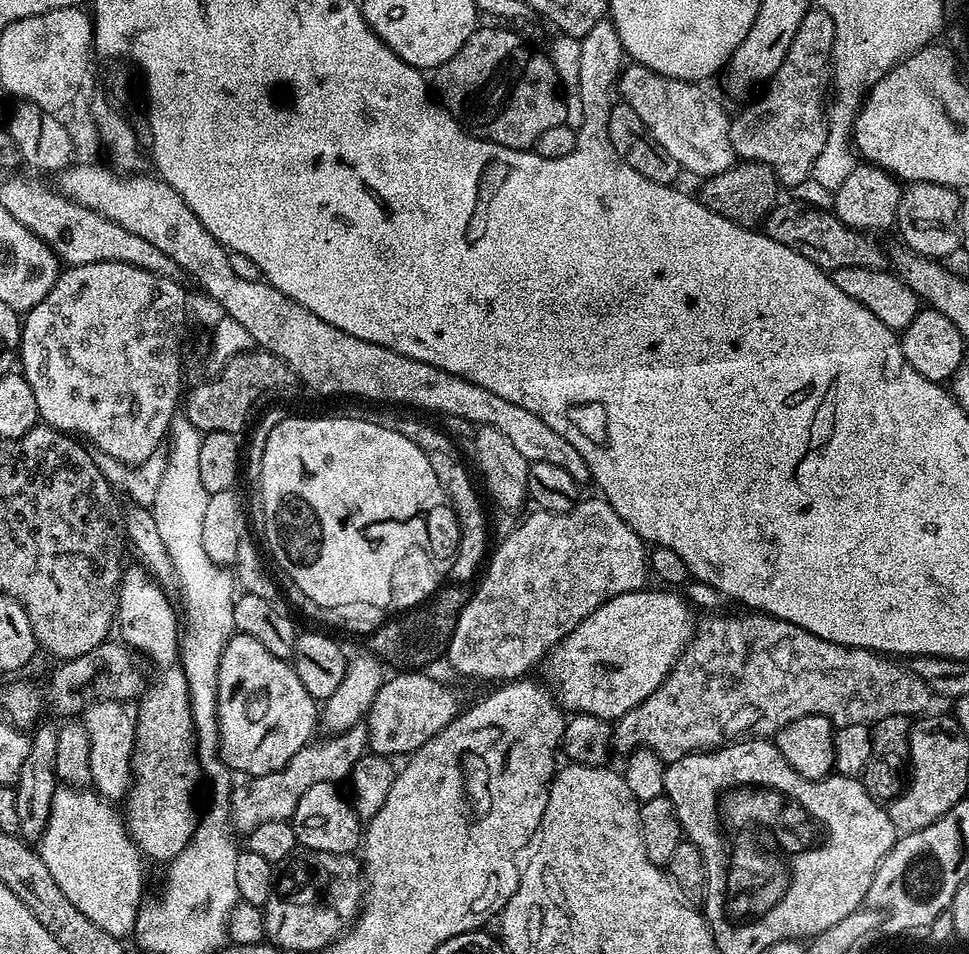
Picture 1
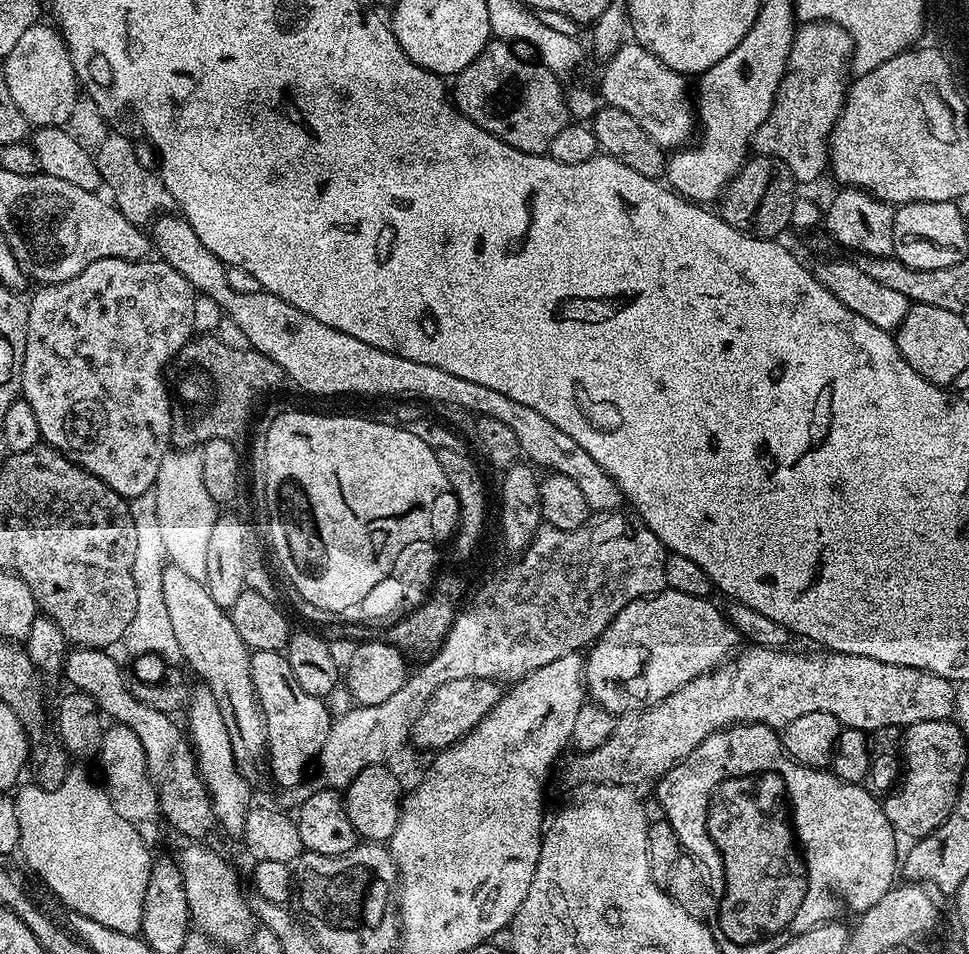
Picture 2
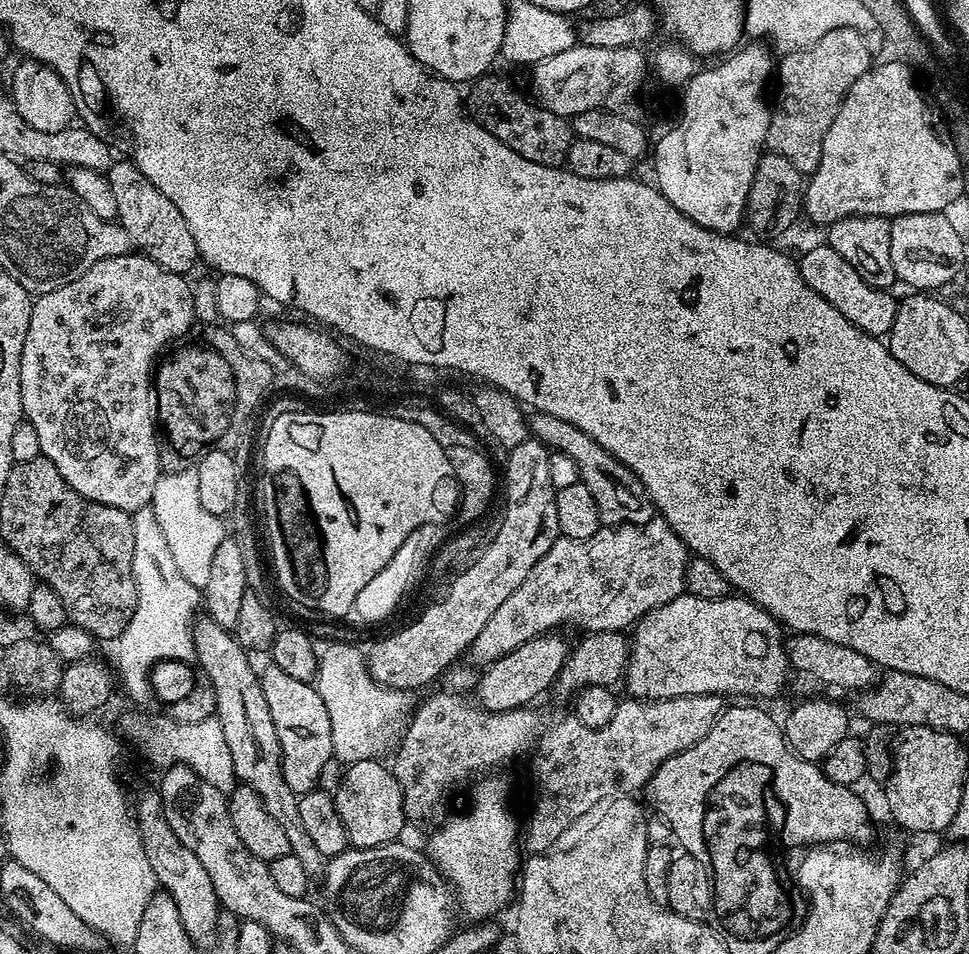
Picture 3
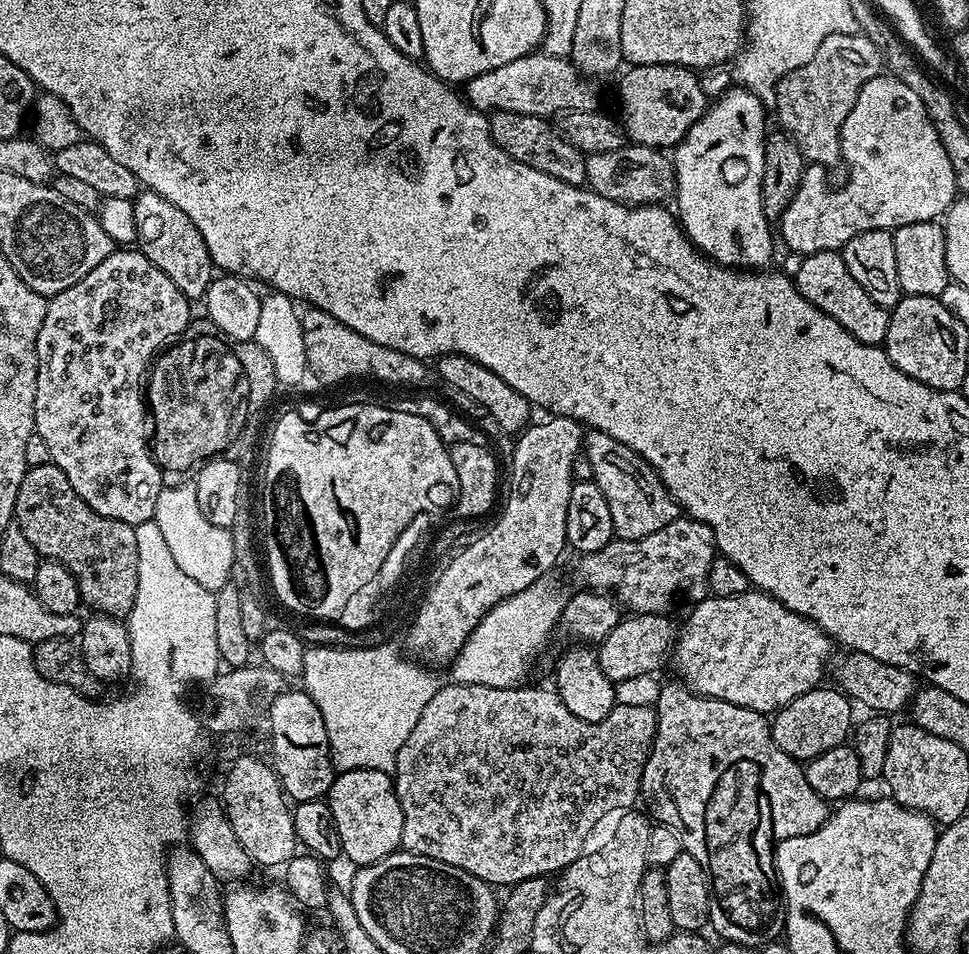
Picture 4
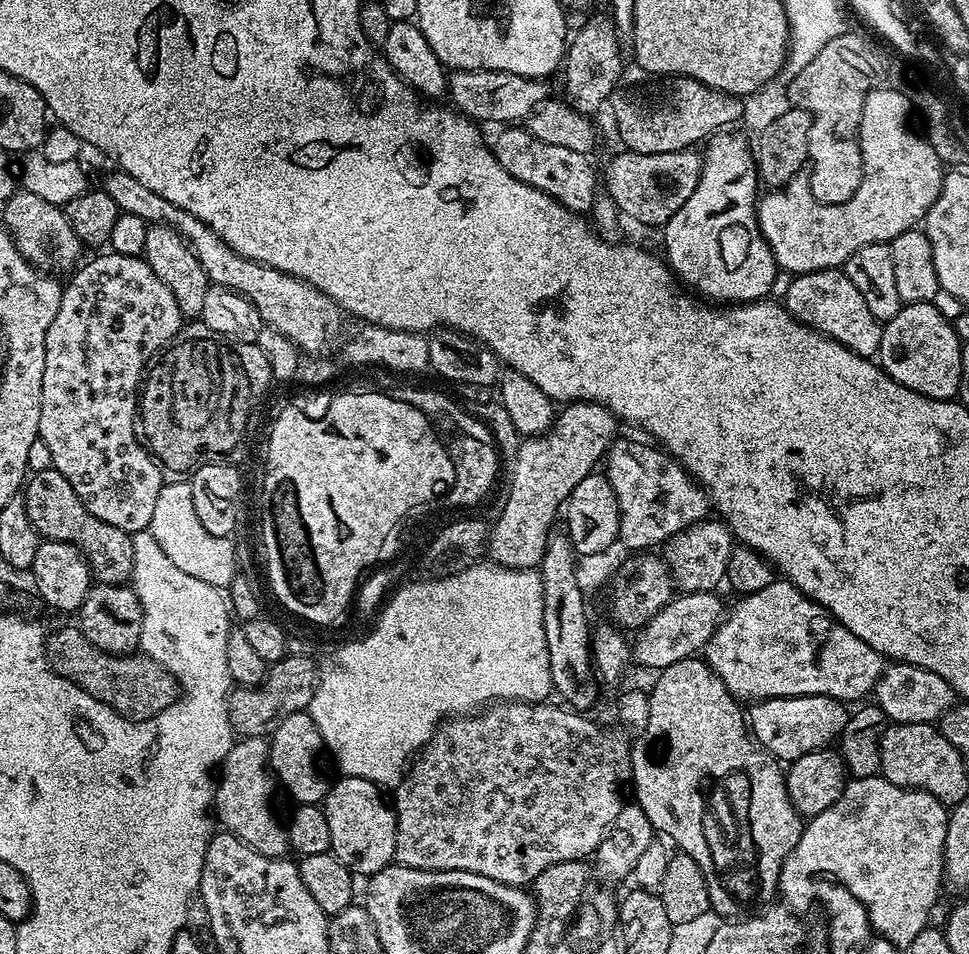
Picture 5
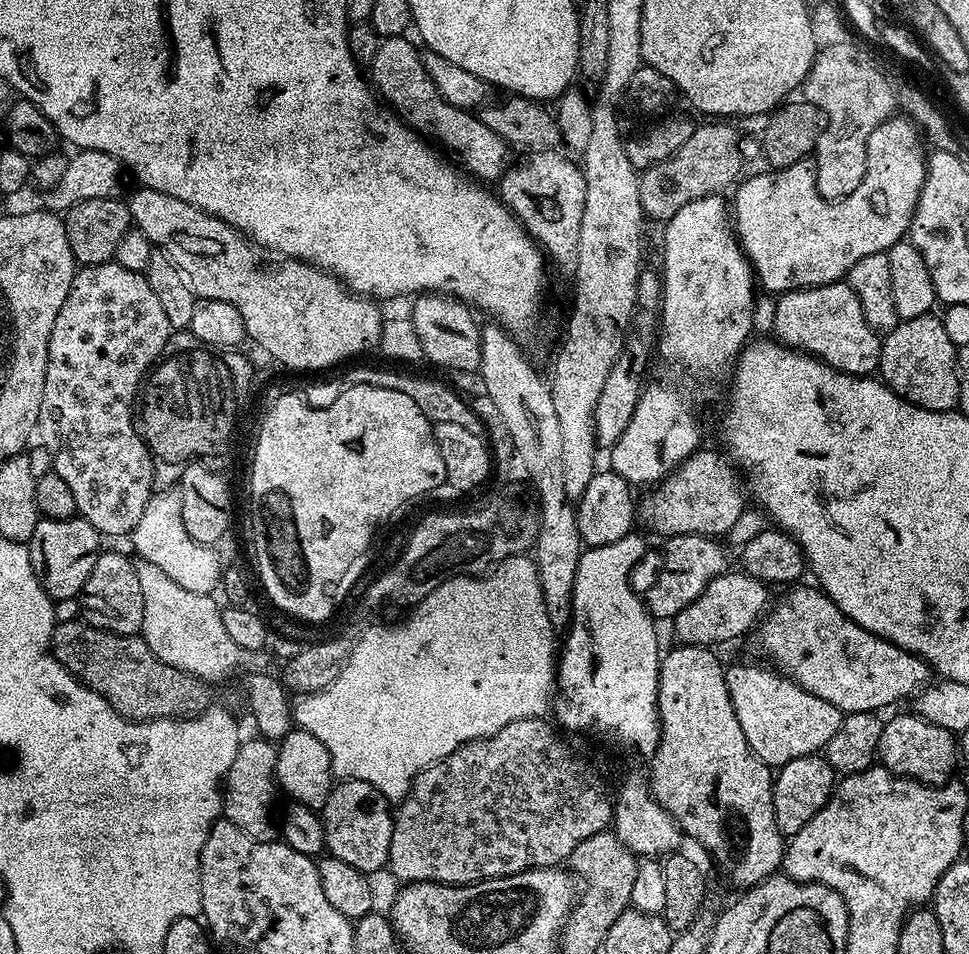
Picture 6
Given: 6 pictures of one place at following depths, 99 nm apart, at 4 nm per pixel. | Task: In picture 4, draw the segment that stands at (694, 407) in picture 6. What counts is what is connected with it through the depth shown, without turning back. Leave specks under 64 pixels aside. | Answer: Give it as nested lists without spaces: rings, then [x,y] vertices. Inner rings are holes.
[[[732,86],[729,92],[724,92],[716,101],[714,99],[707,105],[704,113],[696,124],[690,126],[689,132],[680,140],[679,144],[671,149],[672,173],[676,176],[676,191],[674,193],[675,215],[680,221],[680,227],[687,234],[689,242],[703,252],[705,256],[723,264],[726,268],[738,268],[741,270],[764,270],[769,267],[772,260],[772,236],[774,240],[773,225],[766,218],[762,210],[762,174],[764,173],[764,141],[766,139],[766,127],[764,128],[764,111],[766,105],[753,92],[747,88]]]

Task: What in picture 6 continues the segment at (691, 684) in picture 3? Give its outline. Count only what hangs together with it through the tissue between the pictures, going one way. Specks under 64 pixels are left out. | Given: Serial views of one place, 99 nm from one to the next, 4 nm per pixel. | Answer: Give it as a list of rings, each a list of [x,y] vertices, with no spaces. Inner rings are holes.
[[[789,587],[780,605],[759,621],[754,632],[763,659],[780,675],[830,702],[842,714],[879,713],[887,704],[915,697],[929,683],[930,666],[925,660],[846,618],[819,587],[800,587]]]

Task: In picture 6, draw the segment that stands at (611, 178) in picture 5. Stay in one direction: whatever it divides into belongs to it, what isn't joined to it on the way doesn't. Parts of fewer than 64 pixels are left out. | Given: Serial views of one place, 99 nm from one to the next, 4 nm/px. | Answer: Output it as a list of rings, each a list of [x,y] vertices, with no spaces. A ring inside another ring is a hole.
[[[728,122],[704,123],[708,124],[696,126],[689,141],[672,157],[668,157],[665,161],[658,162],[652,168],[647,168],[639,173],[641,206],[643,215],[649,221],[652,219],[667,222],[674,214],[678,214],[678,210],[682,210],[682,206],[686,206],[698,198],[723,193],[725,191],[723,188],[730,187],[729,189],[731,189],[741,179],[740,171],[744,168],[744,152],[740,149],[741,133],[733,125],[732,129],[728,125],[731,123]]]

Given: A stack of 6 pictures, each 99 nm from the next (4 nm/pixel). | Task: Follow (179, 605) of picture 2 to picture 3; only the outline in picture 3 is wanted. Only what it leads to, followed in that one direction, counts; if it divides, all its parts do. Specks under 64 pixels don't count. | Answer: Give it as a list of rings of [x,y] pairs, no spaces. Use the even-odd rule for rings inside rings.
[[[202,618],[193,627],[193,640],[195,642],[196,662],[199,662],[201,673],[210,681],[215,692],[216,712],[215,717],[222,726],[222,734],[225,735],[226,744],[230,749],[231,762],[234,766],[235,776],[239,783],[245,787],[254,789],[262,798],[266,812],[274,822],[278,823],[285,832],[289,855],[298,858],[302,870],[306,871],[309,881],[323,881],[326,866],[329,859],[320,850],[315,849],[314,842],[308,837],[304,829],[303,821],[299,815],[299,795],[287,786],[285,776],[281,770],[281,744],[278,742],[277,730],[274,728],[274,720],[270,715],[270,708],[266,703],[264,693],[259,684],[259,675],[253,670],[247,649],[244,649],[236,640],[235,635],[229,630],[218,626],[213,620]]]

